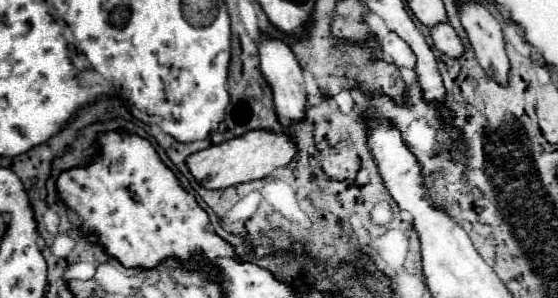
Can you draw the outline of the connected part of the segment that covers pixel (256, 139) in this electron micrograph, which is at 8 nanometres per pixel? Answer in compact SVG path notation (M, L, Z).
M249 131L245 133L245 137L237 137L233 141L211 145L199 153L193 153L187 157L185 163L195 181L199 181L199 185L203 185L205 189L223 189L243 181L263 179L271 175L277 167L285 167L293 159L295 151L297 147L293 145L293 141L289 141L289 135Z

